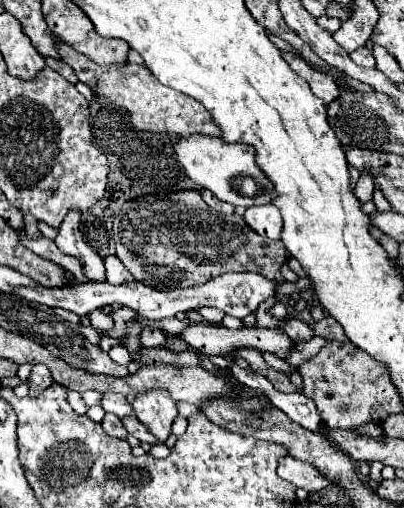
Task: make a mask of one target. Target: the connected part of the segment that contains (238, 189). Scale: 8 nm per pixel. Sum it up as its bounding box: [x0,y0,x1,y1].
[175,136,275,206]

